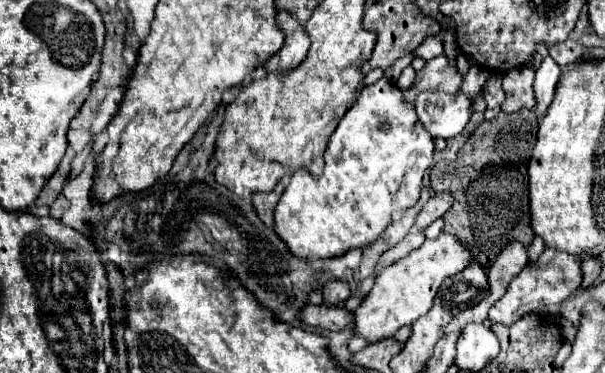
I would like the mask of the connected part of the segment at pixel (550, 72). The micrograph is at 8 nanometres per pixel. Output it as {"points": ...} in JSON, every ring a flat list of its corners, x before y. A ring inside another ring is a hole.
{"points":[[550,56,544,58,540,68,536,70,536,78,534,78,534,96,536,96,536,108,534,110,536,110,538,118,542,118,546,114,560,76,562,76,560,66]]}

